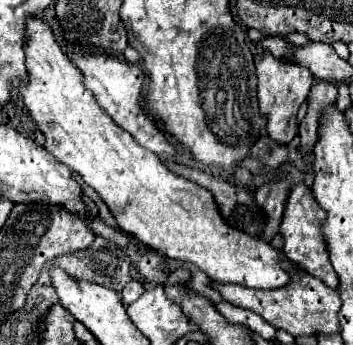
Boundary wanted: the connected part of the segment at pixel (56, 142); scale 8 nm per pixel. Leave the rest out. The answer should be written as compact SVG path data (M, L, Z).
M32 16L26 20L24 54L26 54L28 80L20 84L20 96L32 120L36 122L38 130L46 138L46 150L52 150L52 154L56 154L60 162L76 170L82 176L82 180L100 194L100 198L108 204L108 208L116 216L120 228L136 236L148 248L154 248L168 258L190 262L196 268L204 270L212 280L218 280L224 284L232 282L232 284L242 284L246 288L274 290L290 282L290 276L280 268L280 258L284 258L282 250L274 250L268 242L230 228L222 220L216 208L214 196L206 188L172 174L154 152L142 148L124 128L120 128L96 104L96 98L92 96L92 92L84 88L80 72L72 66L68 56L58 46L52 34L52 28L48 26L48 22L44 22L38 16Z

